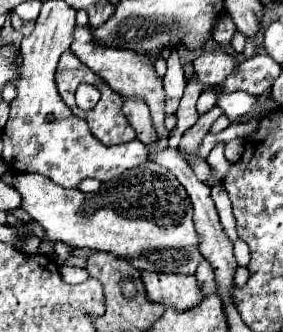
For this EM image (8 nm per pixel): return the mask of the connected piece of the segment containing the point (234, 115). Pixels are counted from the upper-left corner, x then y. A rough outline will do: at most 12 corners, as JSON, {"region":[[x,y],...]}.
{"region":[[243,91],[219,93],[217,106],[235,121],[255,107],[257,99]]}

